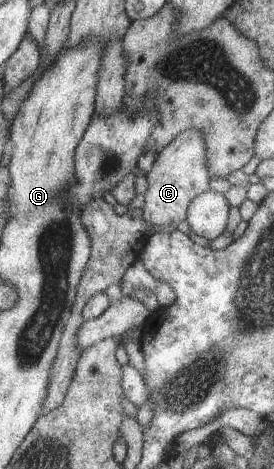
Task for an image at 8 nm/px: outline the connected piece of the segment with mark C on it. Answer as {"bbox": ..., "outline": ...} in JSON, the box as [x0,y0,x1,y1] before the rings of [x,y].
{"bbox":[142,130,211,226],"outline":[[[186,130],[177,135],[157,156],[146,175],[147,190],[142,207],[144,218],[153,226],[186,220],[190,204],[204,192],[211,191],[210,166],[207,165],[207,142],[201,130]]]}

